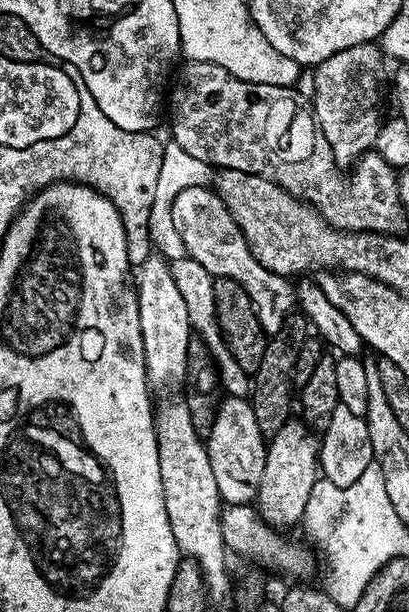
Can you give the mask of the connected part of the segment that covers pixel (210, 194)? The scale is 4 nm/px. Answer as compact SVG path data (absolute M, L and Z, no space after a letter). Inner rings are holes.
M209 187L185 188L176 194L170 207L172 222L178 237L184 242L189 259L200 262L204 270L217 278L232 278L248 290L248 298L252 298L252 306L256 310L256 318L267 337L274 336L280 326L284 326L284 318L290 315L295 307L295 285L289 279L256 262L240 226L232 218L232 214L224 206L221 198Z

